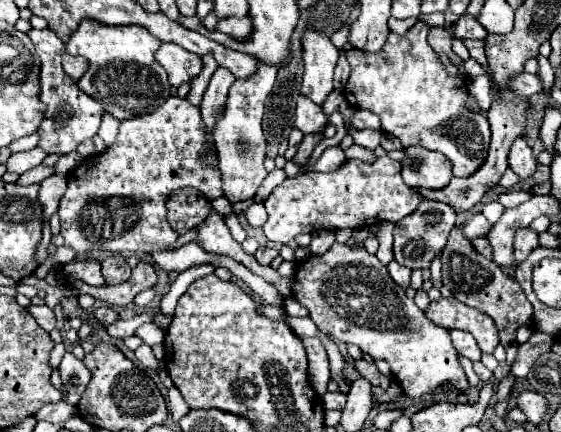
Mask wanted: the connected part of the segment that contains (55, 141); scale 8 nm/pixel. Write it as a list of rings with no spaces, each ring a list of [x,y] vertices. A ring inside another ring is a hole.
[[[29,30],[27,36],[35,44],[35,50],[41,58],[41,102],[47,104],[45,116],[39,126],[39,148],[43,148],[47,154],[67,154],[73,152],[83,140],[93,138],[99,130],[101,116],[103,116],[103,106],[95,102],[91,96],[83,94],[77,86],[75,80],[71,80],[63,68],[61,68],[61,54],[65,50],[65,44],[49,30]]]

